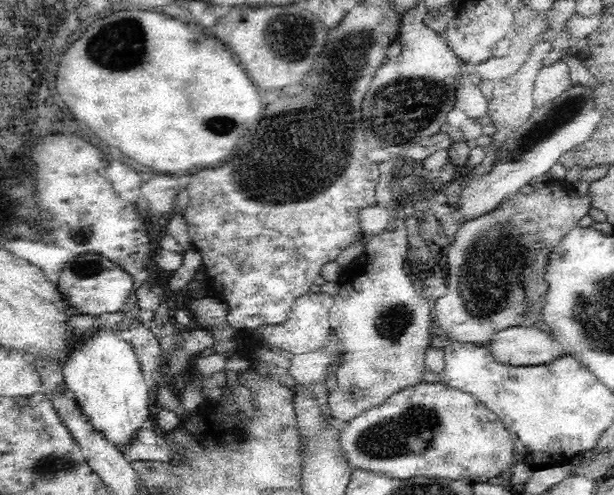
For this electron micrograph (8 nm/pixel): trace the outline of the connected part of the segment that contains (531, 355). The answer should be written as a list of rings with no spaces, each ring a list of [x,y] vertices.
[[[532,325],[495,332],[482,345],[493,362],[510,367],[544,364],[562,355],[560,344]]]

